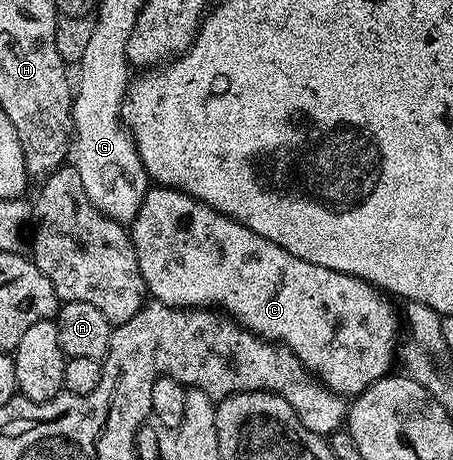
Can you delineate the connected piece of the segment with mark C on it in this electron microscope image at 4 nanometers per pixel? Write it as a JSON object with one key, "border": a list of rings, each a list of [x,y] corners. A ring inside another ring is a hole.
{"border":[[[161,184],[151,185],[144,196],[144,204],[140,204],[140,212],[136,212],[136,220],[129,227],[130,238],[134,241],[136,260],[140,264],[140,272],[144,276],[149,297],[156,302],[163,302],[169,306],[183,308],[213,308],[234,319],[245,330],[251,330],[259,338],[267,342],[276,342],[280,346],[287,346],[294,355],[308,368],[311,374],[319,378],[334,394],[343,396],[357,396],[363,394],[376,380],[387,377],[396,362],[396,351],[400,346],[400,314],[394,311],[395,303],[377,286],[344,272],[336,272],[332,268],[320,268],[320,264],[308,264],[308,260],[300,260],[300,256],[292,256],[280,244],[272,244],[264,236],[252,232],[252,228],[244,228],[242,222],[232,220],[227,214],[221,214],[205,206],[200,200],[188,196],[184,190],[173,190],[171,186]]]}

